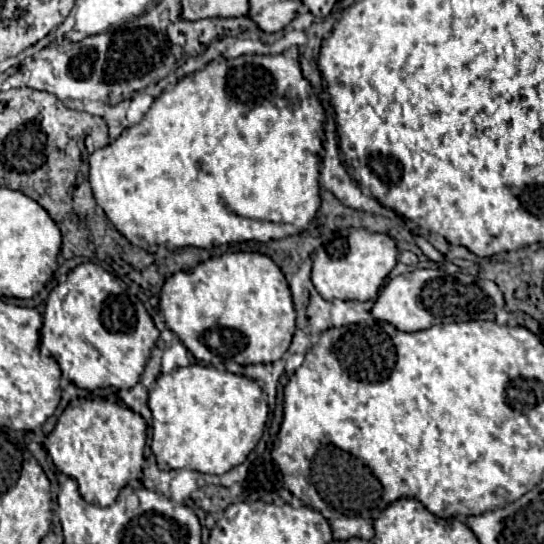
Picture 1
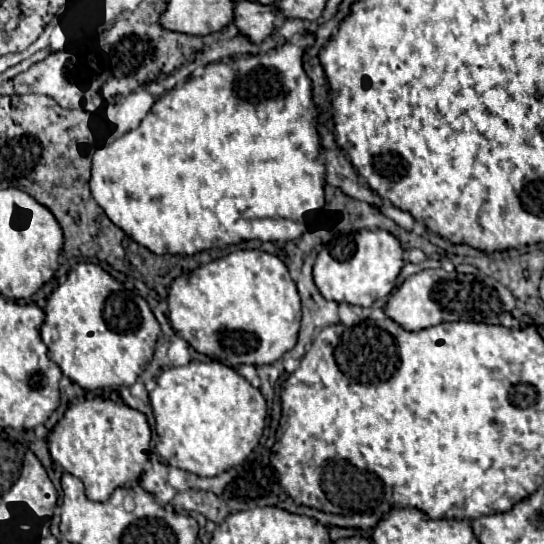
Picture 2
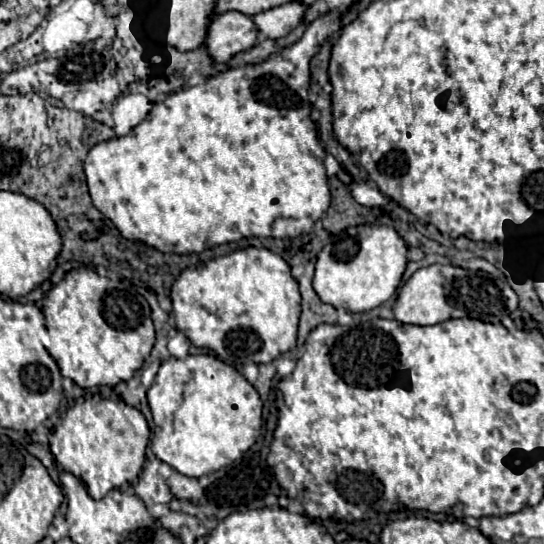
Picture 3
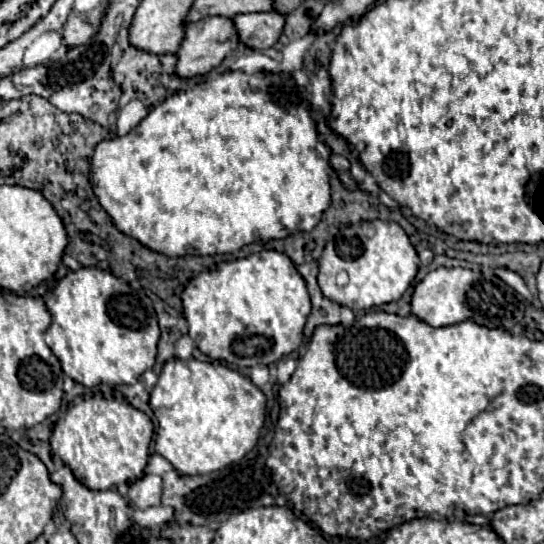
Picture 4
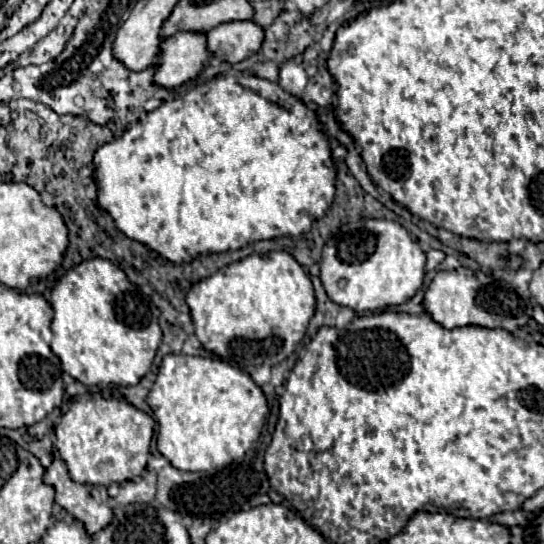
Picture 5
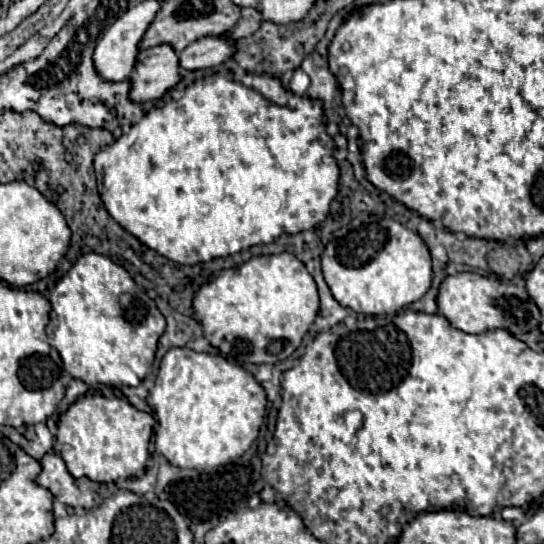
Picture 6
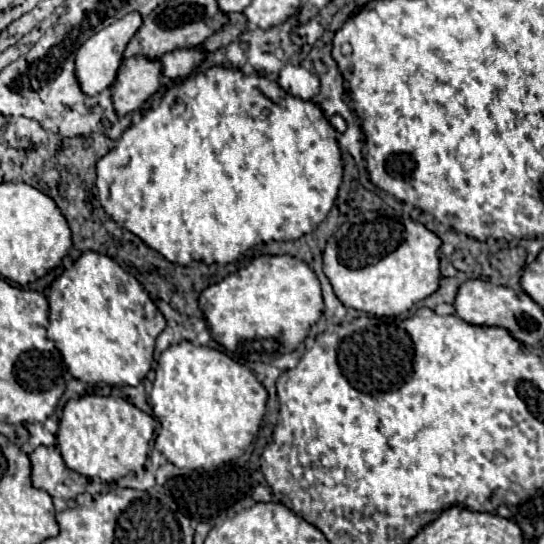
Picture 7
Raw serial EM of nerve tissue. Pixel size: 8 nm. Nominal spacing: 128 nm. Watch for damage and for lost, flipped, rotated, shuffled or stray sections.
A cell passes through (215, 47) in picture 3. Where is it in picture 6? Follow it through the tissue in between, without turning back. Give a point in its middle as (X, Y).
(157, 69)

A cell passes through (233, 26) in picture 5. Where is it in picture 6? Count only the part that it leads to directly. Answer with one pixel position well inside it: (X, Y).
(211, 51)

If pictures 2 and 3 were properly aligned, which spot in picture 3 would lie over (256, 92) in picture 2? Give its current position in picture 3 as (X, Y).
(257, 94)

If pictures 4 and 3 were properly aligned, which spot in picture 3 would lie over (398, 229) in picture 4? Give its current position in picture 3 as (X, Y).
(397, 228)

